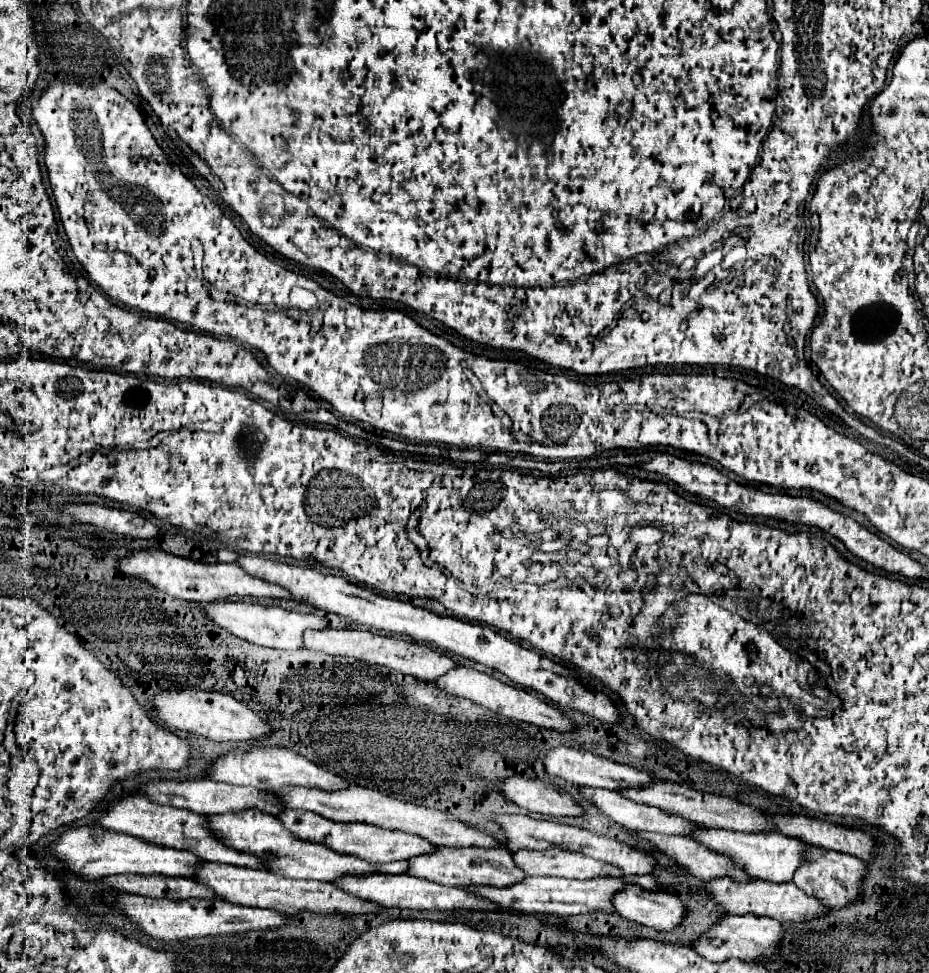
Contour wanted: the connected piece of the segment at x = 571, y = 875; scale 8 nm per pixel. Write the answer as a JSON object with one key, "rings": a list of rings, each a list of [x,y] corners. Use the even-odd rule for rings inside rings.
{"rings":[[[560,847],[546,851],[520,849],[518,853],[514,853],[514,861],[526,875],[552,875],[566,879],[622,877],[622,871],[614,865]]]}

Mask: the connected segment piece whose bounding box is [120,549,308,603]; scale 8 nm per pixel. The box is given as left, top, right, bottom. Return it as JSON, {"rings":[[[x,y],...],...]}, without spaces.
{"rings":[[[138,551],[132,557],[126,557],[120,561],[120,571],[136,577],[140,581],[152,583],[156,589],[160,589],[166,595],[172,595],[182,601],[194,601],[194,603],[212,603],[212,601],[222,601],[232,595],[238,597],[256,597],[256,599],[286,599],[286,601],[298,601],[298,603],[308,603],[304,599],[294,599],[284,587],[268,583],[264,579],[252,577],[240,565],[236,563],[214,563],[214,565],[204,565],[204,563],[194,563],[184,557],[174,557],[162,551]]]}

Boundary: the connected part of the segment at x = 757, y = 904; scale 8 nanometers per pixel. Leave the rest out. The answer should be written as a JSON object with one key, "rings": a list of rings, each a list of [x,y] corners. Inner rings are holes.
{"rings":[[[714,879],[706,885],[708,893],[720,903],[728,913],[734,915],[756,915],[756,917],[772,917],[778,921],[812,921],[812,917],[824,917],[830,913],[816,897],[808,897],[802,889],[798,889],[792,881],[788,883],[772,883],[772,881],[748,881],[748,883],[734,883],[732,879]]]}

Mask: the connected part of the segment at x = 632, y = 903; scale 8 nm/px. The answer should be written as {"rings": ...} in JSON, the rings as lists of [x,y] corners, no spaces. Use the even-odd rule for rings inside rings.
{"rings":[[[628,885],[628,889],[624,887],[620,893],[616,893],[614,905],[616,913],[620,913],[624,919],[662,933],[676,929],[688,911],[678,897],[668,893],[650,893],[638,889],[638,885]]]}

